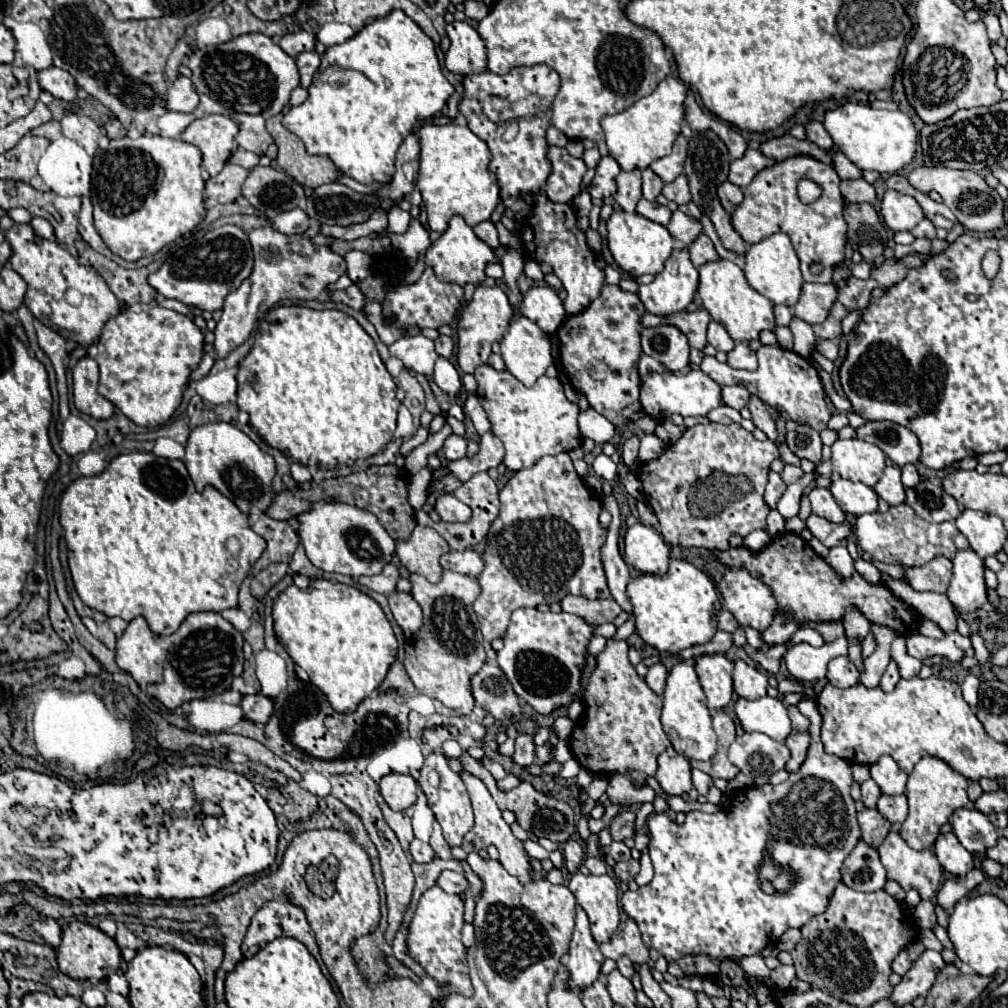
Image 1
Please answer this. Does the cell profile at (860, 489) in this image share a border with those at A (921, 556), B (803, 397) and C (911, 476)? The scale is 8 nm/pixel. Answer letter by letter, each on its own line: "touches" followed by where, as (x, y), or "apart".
A: touches (865, 513)
B: apart
C: apart

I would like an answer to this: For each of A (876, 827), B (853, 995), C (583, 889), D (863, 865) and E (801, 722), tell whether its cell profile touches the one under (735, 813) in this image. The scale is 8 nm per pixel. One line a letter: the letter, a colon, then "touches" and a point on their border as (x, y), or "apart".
A: touches (858, 825)
B: touches (825, 909)
C: touches (619, 904)
D: touches (845, 859)
E: touches (804, 715)

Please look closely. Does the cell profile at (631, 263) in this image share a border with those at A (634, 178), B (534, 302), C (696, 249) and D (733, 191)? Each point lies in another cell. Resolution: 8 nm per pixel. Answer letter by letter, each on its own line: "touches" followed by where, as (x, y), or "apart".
A: touches (627, 211)
B: apart
C: apart
D: apart

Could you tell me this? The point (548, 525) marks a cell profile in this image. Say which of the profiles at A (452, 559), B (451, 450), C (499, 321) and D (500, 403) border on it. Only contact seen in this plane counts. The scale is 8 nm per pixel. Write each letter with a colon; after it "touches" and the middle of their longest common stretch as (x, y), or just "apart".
A: touches (483, 567)
B: apart
C: apart
D: touches (541, 457)

